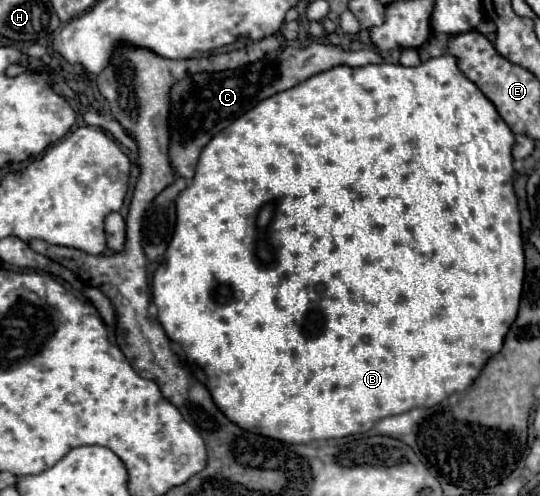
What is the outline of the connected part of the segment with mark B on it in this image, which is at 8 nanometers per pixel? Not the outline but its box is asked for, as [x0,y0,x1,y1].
[153,54,523,444]

